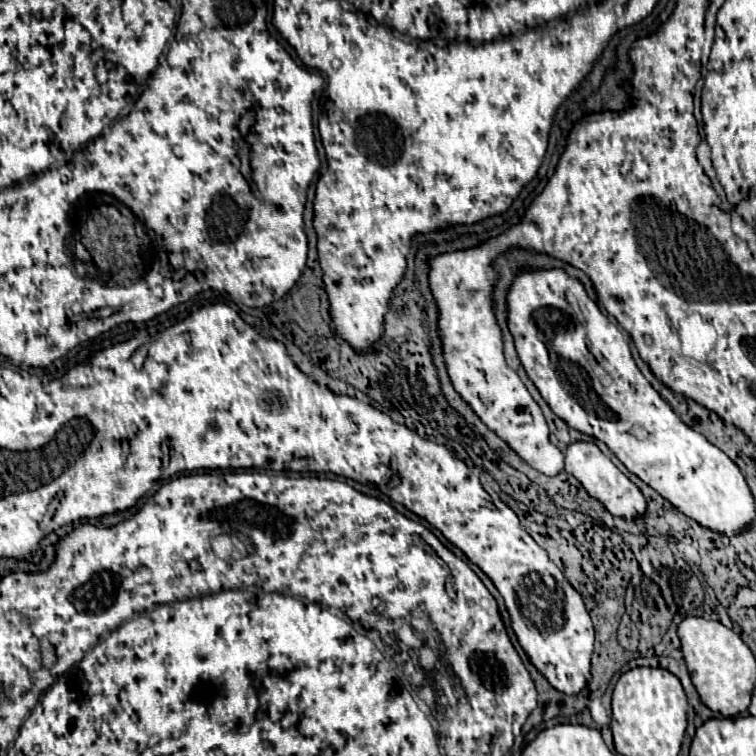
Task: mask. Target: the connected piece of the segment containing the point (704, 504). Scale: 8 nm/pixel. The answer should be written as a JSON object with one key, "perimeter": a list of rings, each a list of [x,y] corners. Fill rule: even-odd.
{"perimeter":[[[561,269],[523,273],[523,275],[519,275],[519,277],[515,279],[515,283],[513,283],[511,291],[509,291],[509,297],[507,297],[507,305],[509,305],[509,329],[511,329],[513,337],[515,337],[515,349],[517,349],[517,353],[519,353],[519,359],[521,359],[521,363],[523,363],[529,379],[535,383],[535,387],[539,389],[541,397],[549,403],[549,407],[553,409],[553,413],[555,413],[557,417],[561,417],[569,427],[573,427],[573,429],[577,429],[577,431],[581,431],[581,433],[587,433],[587,435],[603,441],[603,443],[615,453],[615,457],[617,457],[631,473],[635,473],[641,481],[645,481],[649,487],[653,487],[659,495],[663,495],[669,503],[673,503],[679,511],[683,511],[685,515],[689,515],[691,519],[695,519],[699,525],[709,527],[709,529],[719,531],[719,533],[725,533],[725,535],[735,535],[735,533],[743,531],[743,529],[755,519],[753,495],[749,495],[749,487],[747,487],[745,477],[741,475],[739,467],[737,467],[721,449],[717,449],[715,445],[711,445],[701,433],[697,433],[697,431],[693,431],[691,427],[687,427],[687,425],[671,411],[671,407],[661,399],[661,395],[651,387],[651,383],[643,377],[643,373],[641,373],[639,367],[635,365],[625,331],[618,325],[609,323],[609,319],[599,311],[597,303],[587,297],[583,285],[581,285],[577,279],[567,277],[565,271],[561,271]],[[569,293],[571,293],[573,297],[577,297],[579,309],[581,309],[579,313],[575,313],[575,309],[567,303],[567,295],[569,295]]]}

